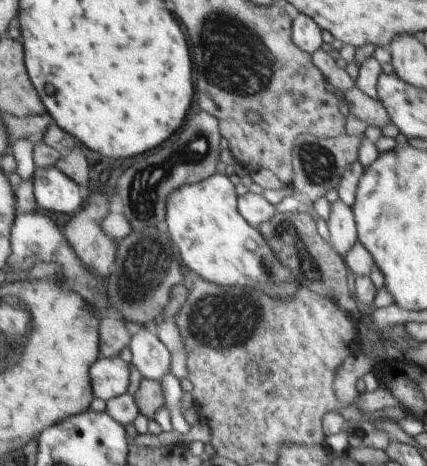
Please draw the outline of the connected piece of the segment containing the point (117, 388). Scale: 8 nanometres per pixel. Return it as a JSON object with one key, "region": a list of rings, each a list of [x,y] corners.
{"region":[[[119,356],[110,359],[99,357],[89,373],[92,392],[99,399],[108,401],[127,392],[130,370]]]}

